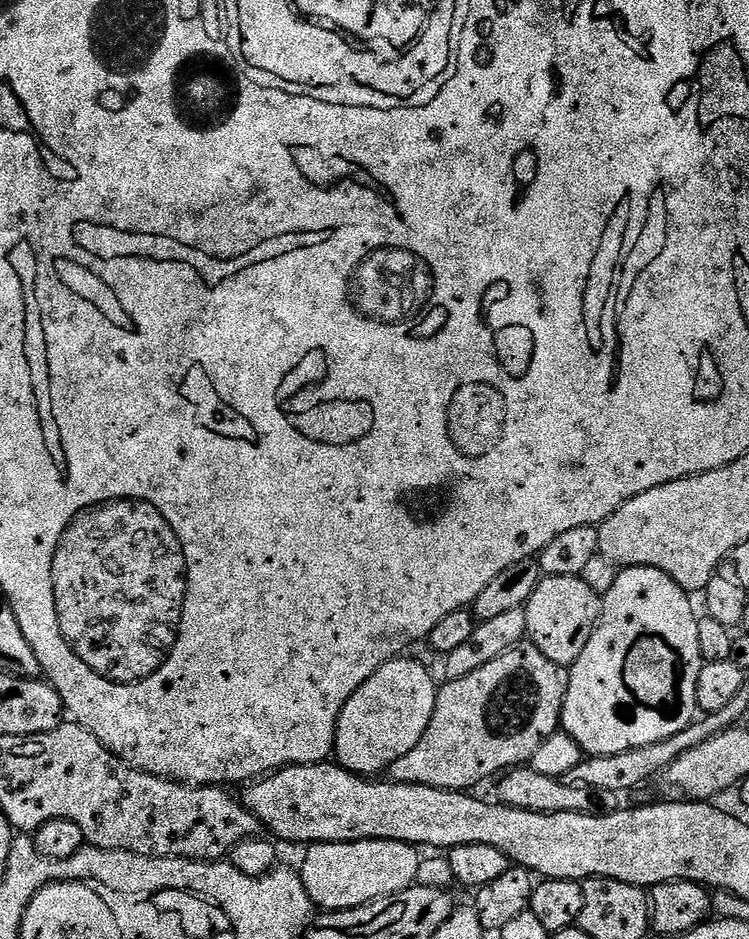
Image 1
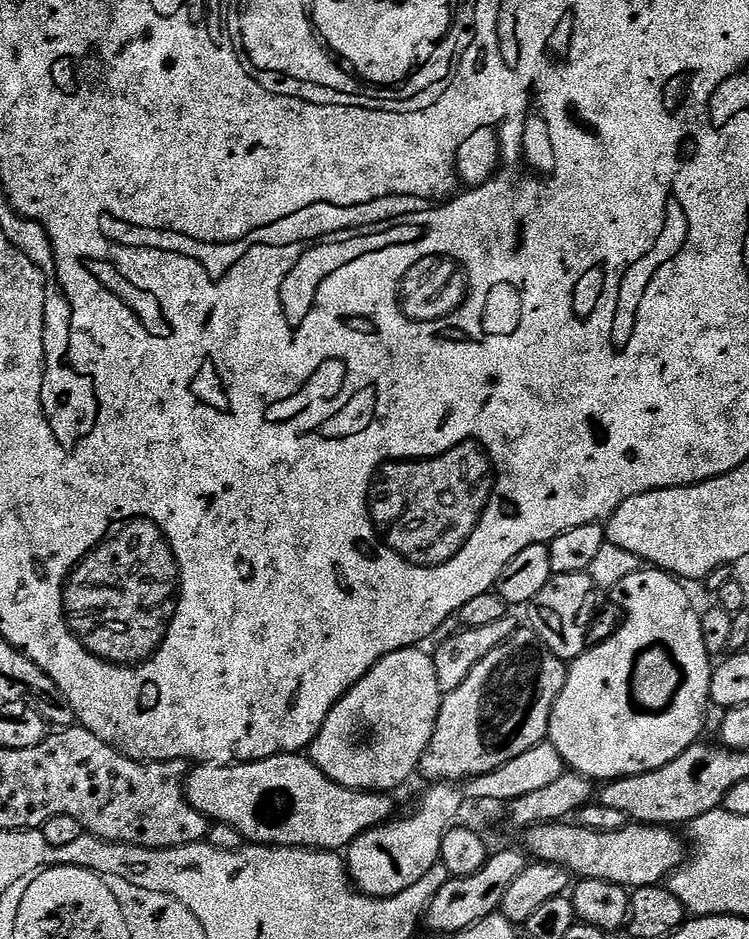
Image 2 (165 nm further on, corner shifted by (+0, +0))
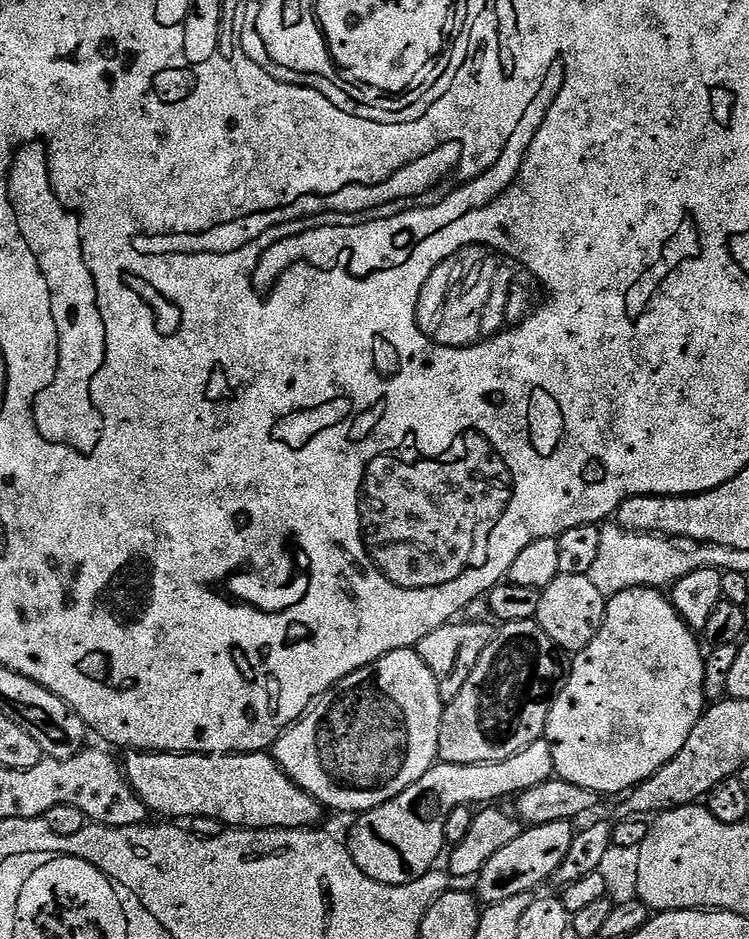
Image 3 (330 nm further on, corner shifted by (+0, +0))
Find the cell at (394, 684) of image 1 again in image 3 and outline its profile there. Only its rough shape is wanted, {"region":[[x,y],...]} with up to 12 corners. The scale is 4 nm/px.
{"region":[[394,650],[274,745],[325,809],[363,814],[437,763],[445,700]]}

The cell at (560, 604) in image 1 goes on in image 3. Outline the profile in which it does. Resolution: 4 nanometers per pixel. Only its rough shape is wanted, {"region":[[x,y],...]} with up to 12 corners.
{"region":[[558,575],[535,621],[575,654],[594,642],[606,598],[588,575]]}

